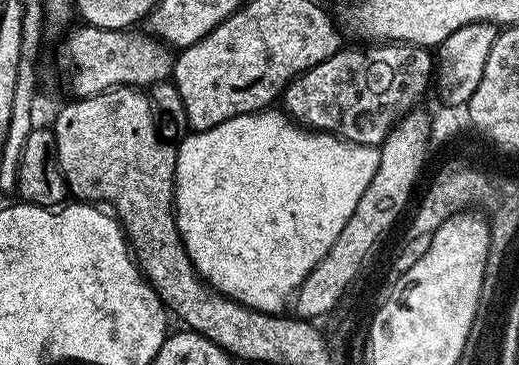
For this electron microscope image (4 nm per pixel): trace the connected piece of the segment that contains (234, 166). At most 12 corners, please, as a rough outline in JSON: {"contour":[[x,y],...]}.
{"contour":[[277,108],[186,134],[177,227],[268,314],[327,256],[378,147]]}

